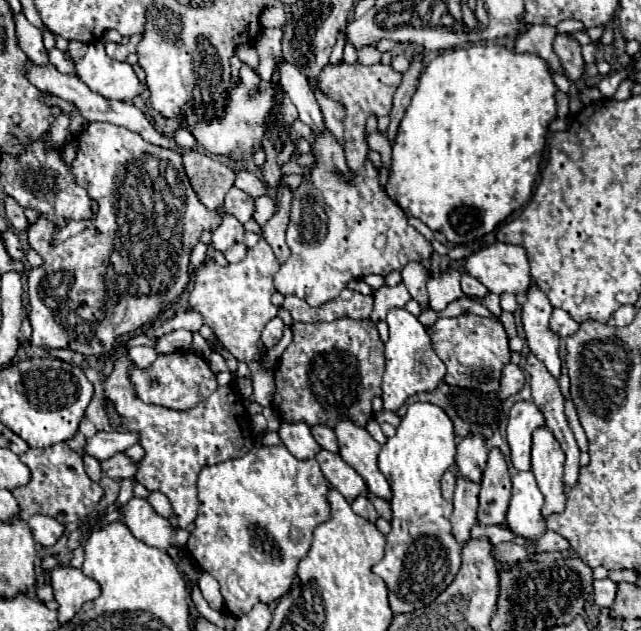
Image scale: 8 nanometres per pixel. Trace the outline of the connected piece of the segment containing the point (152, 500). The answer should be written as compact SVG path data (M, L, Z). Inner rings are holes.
M153 490L153 492L149 492L149 496L147 496L147 502L155 508L155 511L164 518L169 519L170 516L173 516L172 506L165 494L163 492L159 492L159 490Z

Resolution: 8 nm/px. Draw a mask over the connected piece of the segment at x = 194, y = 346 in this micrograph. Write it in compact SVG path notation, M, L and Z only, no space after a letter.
M199 331L192 332L193 342L191 344L190 351L199 354L202 358L207 358L212 353L210 346L207 344L206 340L199 334Z

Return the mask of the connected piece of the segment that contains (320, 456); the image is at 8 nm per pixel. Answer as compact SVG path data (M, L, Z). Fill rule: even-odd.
M319 450L315 460L319 462L321 472L329 480L329 484L333 484L333 488L337 488L349 502L365 494L367 486L363 478L339 454L329 450Z

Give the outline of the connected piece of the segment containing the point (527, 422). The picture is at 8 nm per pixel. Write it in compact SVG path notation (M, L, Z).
M517 402L511 408L507 424L507 442L511 448L511 464L515 470L531 470L531 432L543 424L539 408L531 402Z

